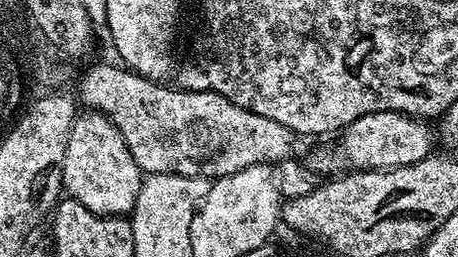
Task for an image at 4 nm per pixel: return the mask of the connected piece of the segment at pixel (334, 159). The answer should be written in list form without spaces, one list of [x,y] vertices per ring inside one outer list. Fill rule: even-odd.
[[[402,112],[364,114],[360,118],[356,118],[356,122],[352,122],[348,127],[342,129],[337,137],[337,140],[339,139],[338,145],[331,152],[316,153],[314,164],[322,172],[330,172],[333,168],[342,168],[338,170],[385,170],[415,164],[424,159],[425,156],[431,155],[432,152],[432,148],[430,148],[430,132],[432,136],[432,128],[429,128],[426,124],[429,123],[412,116],[406,116]]]

